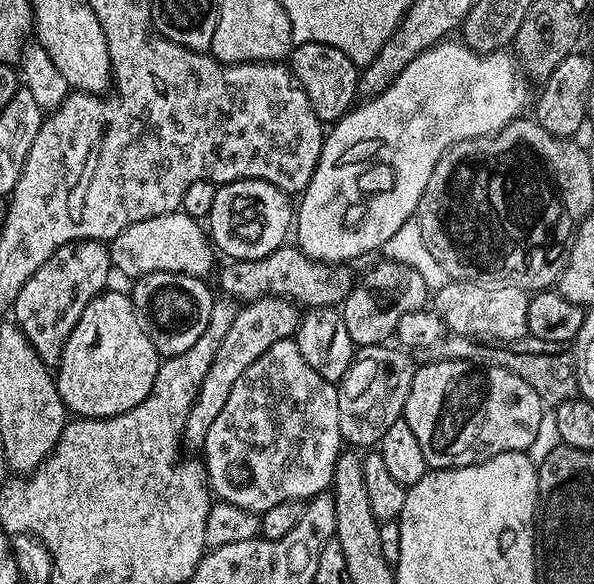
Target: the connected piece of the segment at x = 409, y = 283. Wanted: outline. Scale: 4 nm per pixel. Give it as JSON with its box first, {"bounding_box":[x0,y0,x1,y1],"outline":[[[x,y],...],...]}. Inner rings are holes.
{"bounding_box":[342,262,430,348],"outline":[[[383,262],[370,268],[361,279],[359,276],[352,292],[344,298],[342,304],[346,329],[357,348],[374,347],[391,340],[403,315],[425,306],[430,299],[430,288],[426,281],[422,281],[418,269],[410,269],[410,265],[402,263]]]}

